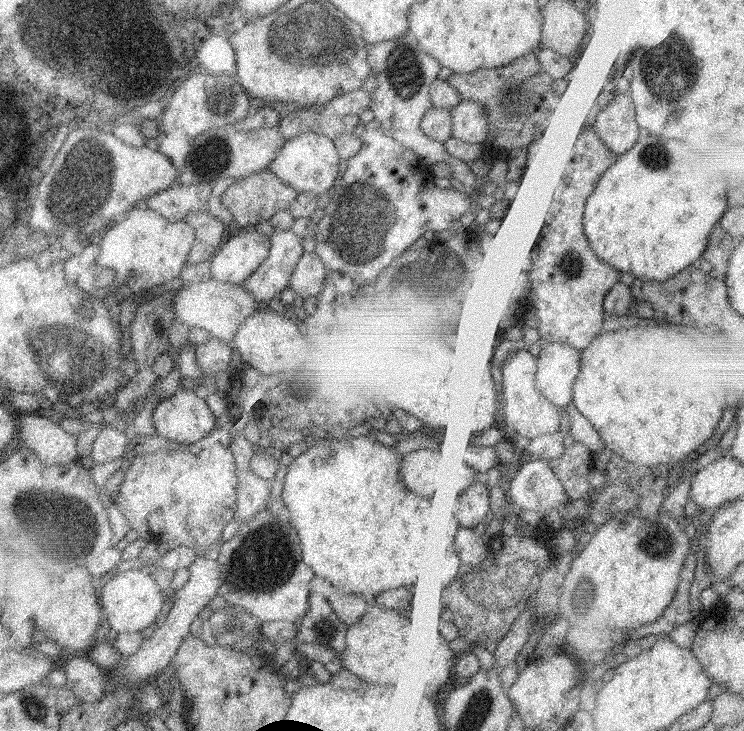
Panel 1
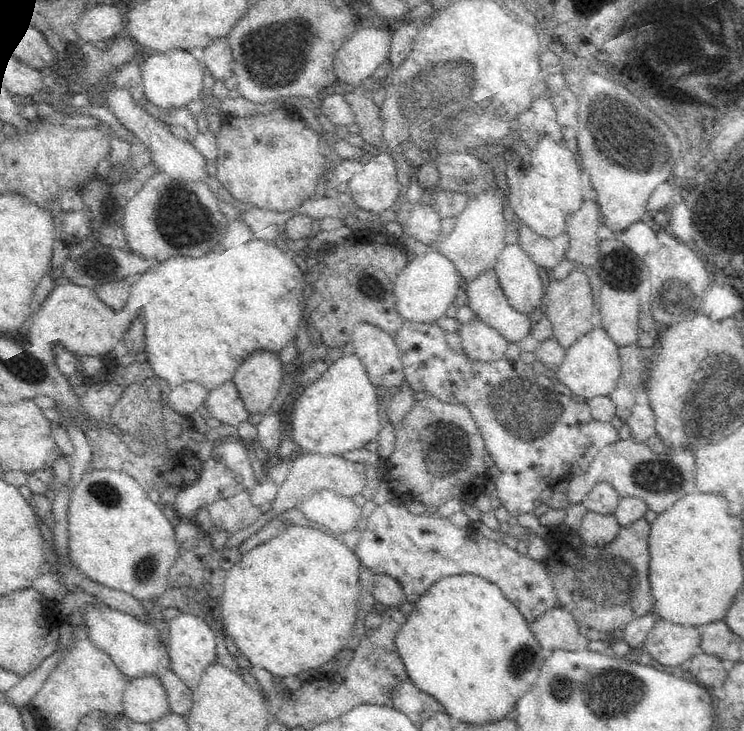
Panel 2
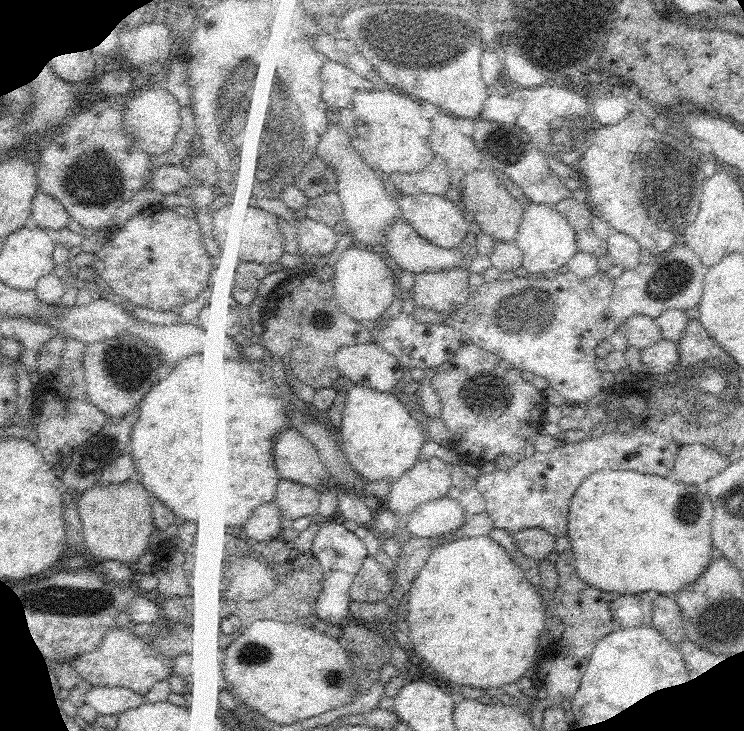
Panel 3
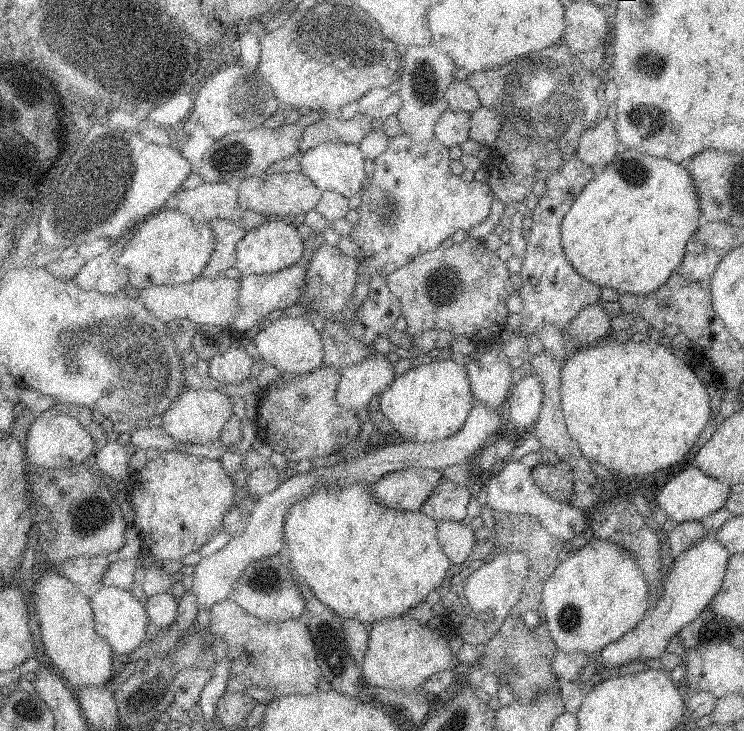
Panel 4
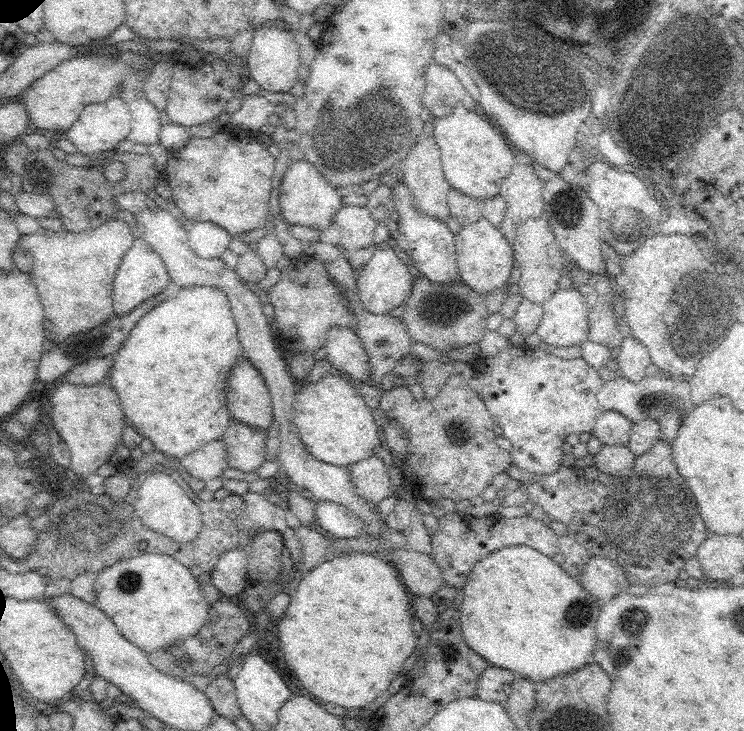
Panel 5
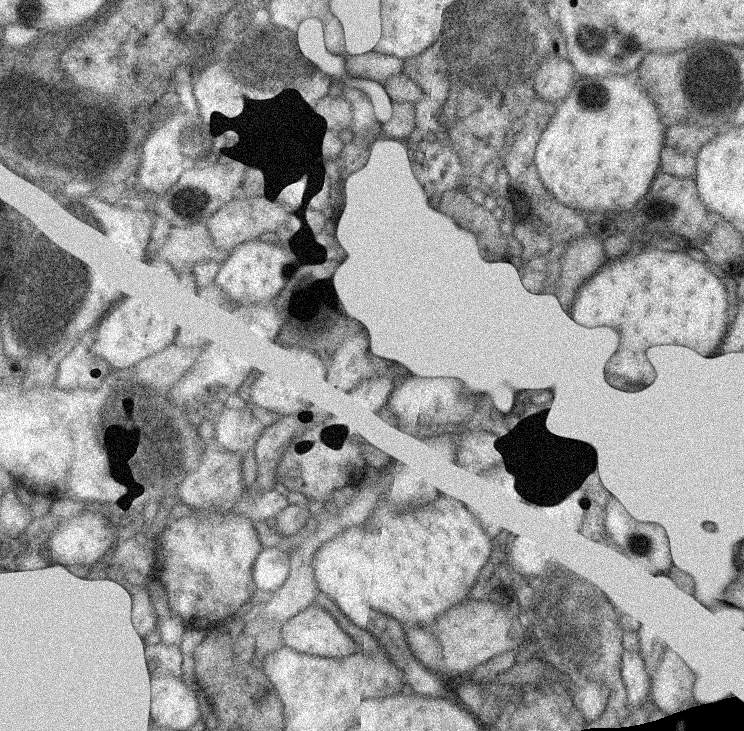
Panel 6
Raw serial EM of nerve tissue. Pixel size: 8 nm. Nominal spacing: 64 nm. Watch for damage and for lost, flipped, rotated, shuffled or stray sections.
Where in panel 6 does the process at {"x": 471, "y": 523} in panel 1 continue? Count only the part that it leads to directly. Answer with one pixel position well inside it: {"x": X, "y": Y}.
{"x": 476, "y": 451}

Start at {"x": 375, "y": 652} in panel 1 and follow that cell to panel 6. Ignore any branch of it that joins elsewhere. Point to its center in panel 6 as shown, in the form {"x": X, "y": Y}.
{"x": 479, "y": 629}

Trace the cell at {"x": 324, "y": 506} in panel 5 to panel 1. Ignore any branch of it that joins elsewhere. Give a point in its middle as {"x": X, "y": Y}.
{"x": 558, "y": 365}

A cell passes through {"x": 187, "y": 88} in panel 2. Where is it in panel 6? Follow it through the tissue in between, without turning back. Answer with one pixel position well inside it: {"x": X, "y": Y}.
{"x": 171, "y": 703}

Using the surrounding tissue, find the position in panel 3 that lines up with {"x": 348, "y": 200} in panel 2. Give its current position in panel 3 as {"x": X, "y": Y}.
{"x": 248, "y": 267}

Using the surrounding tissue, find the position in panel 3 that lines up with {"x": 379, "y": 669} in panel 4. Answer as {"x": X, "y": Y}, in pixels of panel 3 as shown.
{"x": 97, "y": 510}

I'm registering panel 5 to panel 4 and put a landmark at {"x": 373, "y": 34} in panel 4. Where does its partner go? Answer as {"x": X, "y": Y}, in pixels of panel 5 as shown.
{"x": 703, "y": 345}

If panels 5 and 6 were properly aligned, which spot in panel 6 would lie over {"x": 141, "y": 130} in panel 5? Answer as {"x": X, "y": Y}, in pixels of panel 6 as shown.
{"x": 169, "y": 660}

